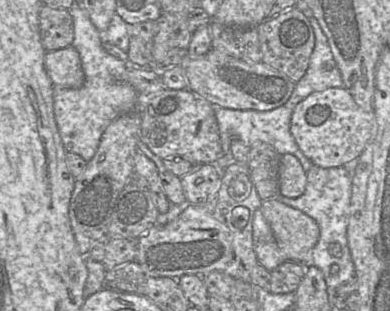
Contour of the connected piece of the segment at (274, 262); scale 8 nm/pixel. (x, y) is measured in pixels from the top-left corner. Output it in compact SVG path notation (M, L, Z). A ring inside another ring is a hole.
M260 209L256 210L253 217L253 248L258 263L270 272L288 261L278 248L270 226Z

